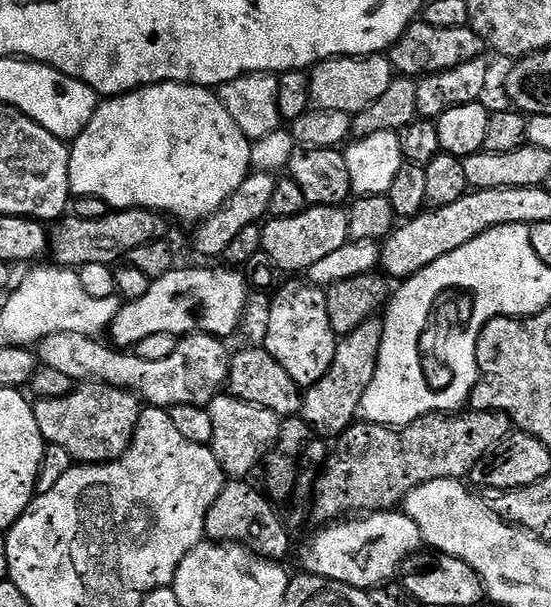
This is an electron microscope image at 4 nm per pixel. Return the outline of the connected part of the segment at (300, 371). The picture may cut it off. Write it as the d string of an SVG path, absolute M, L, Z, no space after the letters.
M304 279L289 281L292 281L289 285L281 284L271 294L272 306L268 309L268 326L264 329L262 347L282 363L286 375L290 375L294 383L307 387L318 383L322 375L330 371L338 338L330 327L327 292L321 286L309 285Z

